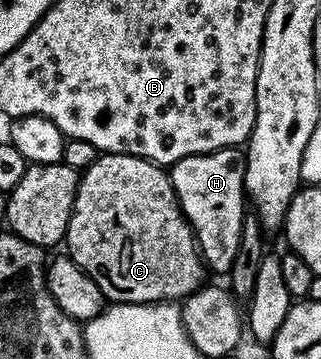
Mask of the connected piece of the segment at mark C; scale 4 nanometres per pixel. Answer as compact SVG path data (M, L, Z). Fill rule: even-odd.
M103 153L88 169L82 170L79 178L79 190L75 193L73 211L67 228L66 245L66 252L72 260L96 281L96 285L100 288L104 298L111 303L122 303L124 305L175 303L194 293L205 281L205 278L203 278L203 273L205 274L203 258L199 256L199 247L195 244L195 235L191 231L191 225L183 217L183 212L179 210L179 200L171 186L168 170L162 165L156 165L154 161L146 161L144 157L134 157L128 153Z

